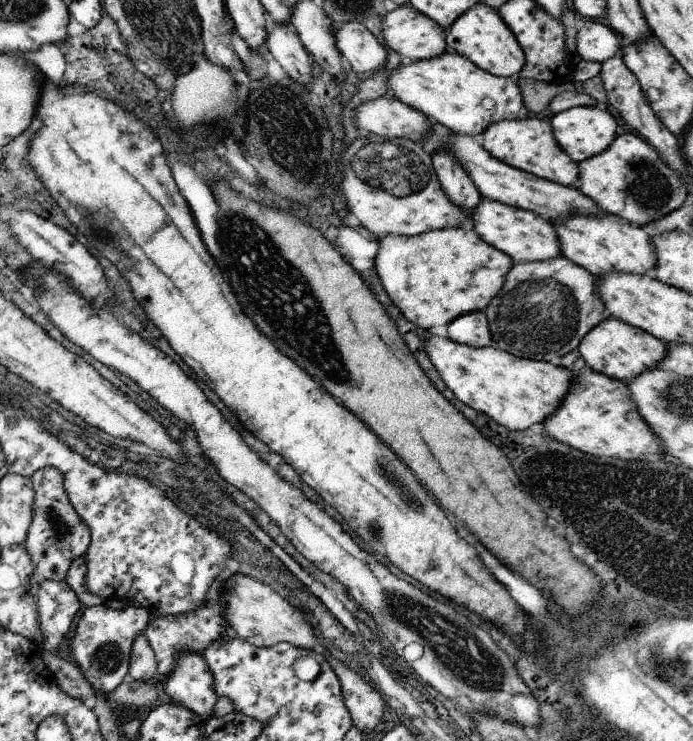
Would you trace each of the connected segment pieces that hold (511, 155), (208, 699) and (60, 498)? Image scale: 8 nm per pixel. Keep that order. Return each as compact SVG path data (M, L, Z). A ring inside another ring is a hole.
M534 114L524 120L501 120L496 124L490 124L479 139L486 152L508 166L519 168L538 178L551 180L564 186L577 185L578 176L580 176L578 163L560 148L560 144L554 138L551 124L542 118L535 117Z
M182 652L174 672L158 679L161 691L174 702L190 708L194 714L206 720L217 707L217 681L208 661L196 652Z
M42 467L30 477L36 493L35 519L29 530L27 548L37 570L33 576L36 588L45 580L64 581L78 556L84 556L92 542L92 532L69 500L69 492L65 488L65 474L58 468Z

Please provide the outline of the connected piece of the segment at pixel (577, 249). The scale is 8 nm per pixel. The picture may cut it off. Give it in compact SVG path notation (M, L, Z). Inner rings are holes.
M615 215L564 216L554 223L561 254L593 275L604 276L609 272L647 275L656 268L652 235L645 228L616 218Z

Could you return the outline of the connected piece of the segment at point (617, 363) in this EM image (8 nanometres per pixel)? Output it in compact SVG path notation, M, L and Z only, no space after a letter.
M607 316L582 338L578 350L587 368L627 383L646 370L654 370L664 360L668 345L645 330Z

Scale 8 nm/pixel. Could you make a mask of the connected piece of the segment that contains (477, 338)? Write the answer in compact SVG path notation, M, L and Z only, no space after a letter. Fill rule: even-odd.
M484 311L459 316L448 324L448 336L456 344L472 348L492 347L494 340Z

